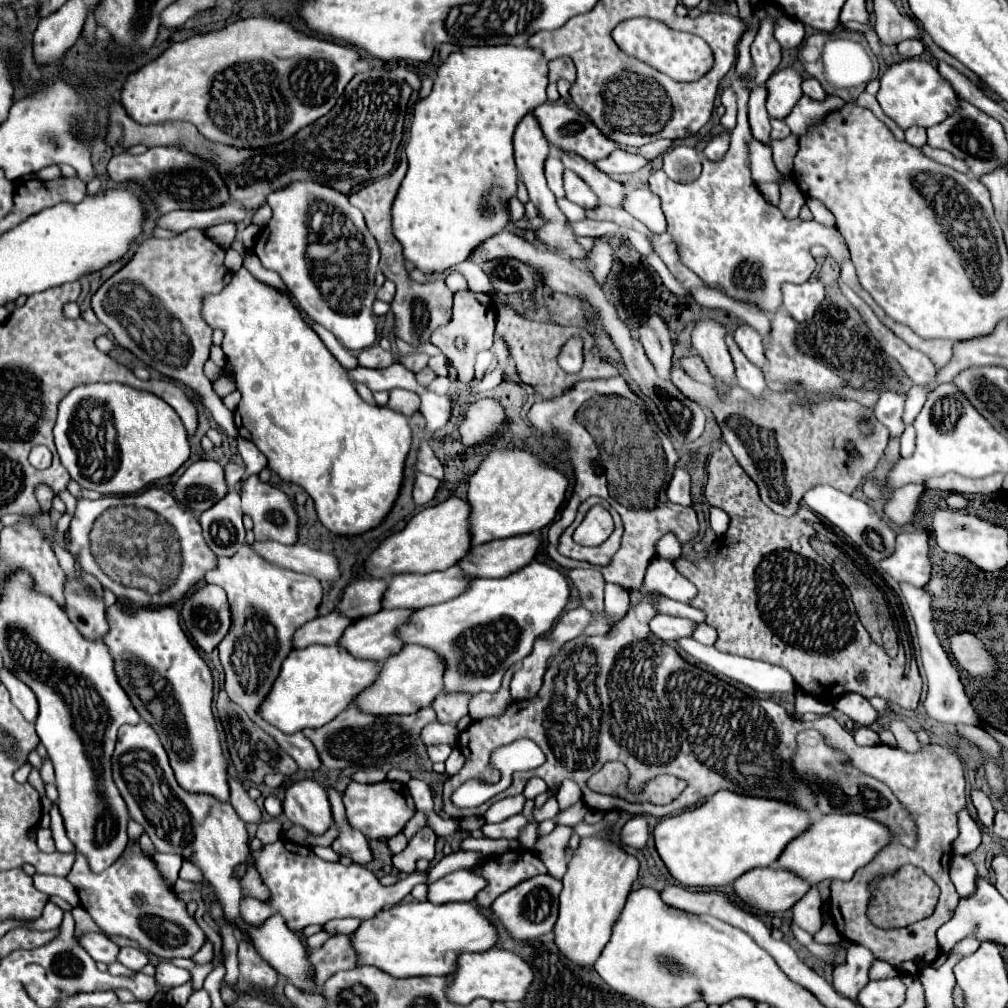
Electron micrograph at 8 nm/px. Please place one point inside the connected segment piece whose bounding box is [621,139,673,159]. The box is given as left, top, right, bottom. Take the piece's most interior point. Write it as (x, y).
(650, 151)

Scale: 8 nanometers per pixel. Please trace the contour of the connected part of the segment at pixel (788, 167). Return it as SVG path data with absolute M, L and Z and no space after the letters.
M789 135L785 139L779 139L779 141L771 141L771 149L773 149L773 159L775 159L775 167L789 175L793 171L793 157L797 153L797 137L795 135Z

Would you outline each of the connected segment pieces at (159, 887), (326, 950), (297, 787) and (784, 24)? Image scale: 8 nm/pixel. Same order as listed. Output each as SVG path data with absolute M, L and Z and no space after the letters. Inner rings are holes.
M139 843L129 845L119 861L99 875L93 875L85 863L85 857L77 855L67 881L75 885L81 907L107 937L135 939L143 949L163 959L193 957L203 945L205 933L195 919L189 917L183 901L179 901L175 893L161 881L155 863L141 855Z
M349 935L329 937L323 947L309 955L309 963L313 969L313 983L321 985L335 971L353 969L355 967L355 951L351 947Z
M311 779L287 787L283 813L293 825L305 827L311 835L323 835L333 823L327 791Z
M781 17L775 23L775 37L783 49L797 48L805 39L803 23L791 17Z

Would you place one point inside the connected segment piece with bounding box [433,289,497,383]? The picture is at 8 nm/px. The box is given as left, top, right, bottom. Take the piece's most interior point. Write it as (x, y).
(473, 318)

